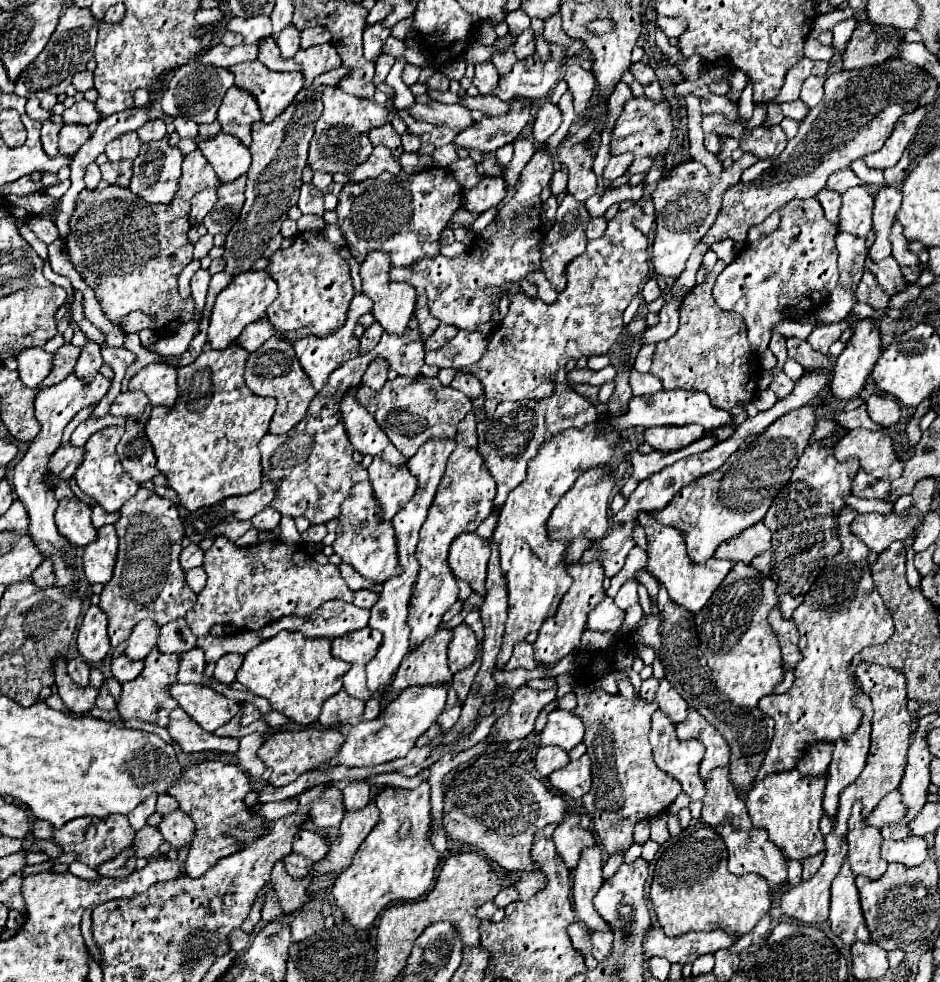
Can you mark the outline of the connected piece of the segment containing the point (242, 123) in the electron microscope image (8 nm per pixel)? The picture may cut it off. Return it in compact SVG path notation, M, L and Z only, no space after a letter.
M231 86L219 106L219 124L225 134L239 138L245 146L251 144L251 126L261 120L257 100L247 90Z

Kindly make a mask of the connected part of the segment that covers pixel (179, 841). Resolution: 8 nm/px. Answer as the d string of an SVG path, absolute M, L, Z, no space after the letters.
M177 810L175 814L163 816L163 820L157 828L163 834L165 842L169 842L175 850L181 850L183 846L189 846L195 838L193 820L187 814L183 814L181 810Z

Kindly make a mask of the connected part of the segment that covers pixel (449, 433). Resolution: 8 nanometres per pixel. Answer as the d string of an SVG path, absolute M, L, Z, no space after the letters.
M397 376L395 380L387 380L381 390L371 390L365 384L355 388L355 398L361 406L365 406L389 440L397 446L397 450L411 458L421 444L433 438L449 438L457 436L457 424L471 412L471 398L453 390L451 386L443 386L439 380L429 376L405 378Z

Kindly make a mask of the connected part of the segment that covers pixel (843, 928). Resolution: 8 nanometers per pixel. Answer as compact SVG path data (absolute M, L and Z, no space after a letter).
M845 860L837 878L831 886L831 914L829 924L835 936L839 936L847 946L855 942L869 942L869 930L861 912L859 890L855 886L855 874L849 870Z

